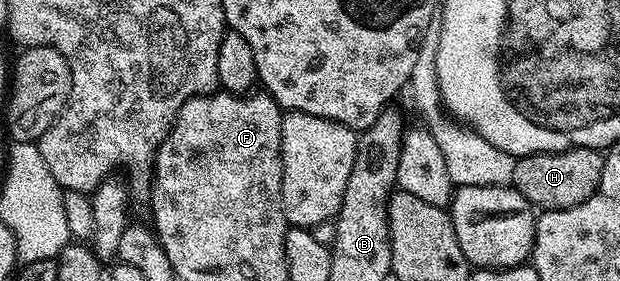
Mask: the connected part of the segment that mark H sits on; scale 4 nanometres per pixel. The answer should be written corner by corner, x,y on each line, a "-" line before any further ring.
589,147
522,156
515,162
511,183
538,210
564,211
583,204
595,192
600,183
604,158
600,150

